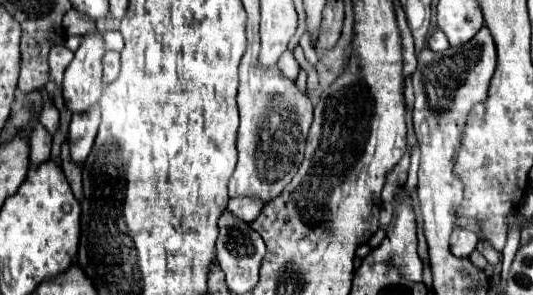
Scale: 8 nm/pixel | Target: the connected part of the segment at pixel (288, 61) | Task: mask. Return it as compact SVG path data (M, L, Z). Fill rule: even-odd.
M286 51L286 53L280 57L278 67L280 67L280 71L282 71L284 77L288 77L288 79L292 79L292 81L298 79L300 67L298 67L298 63L296 63L296 59L294 59L294 55L292 55L290 51Z

